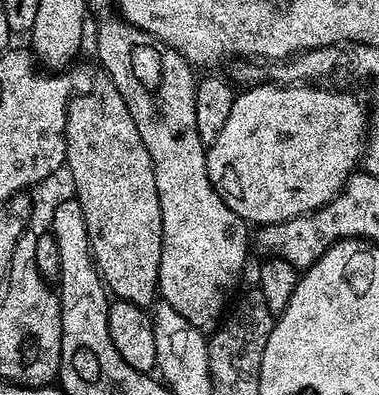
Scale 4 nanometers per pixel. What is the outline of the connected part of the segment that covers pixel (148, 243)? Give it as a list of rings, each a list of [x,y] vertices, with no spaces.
[[[99,77],[91,85],[90,91],[75,94],[66,110],[66,161],[67,169],[72,173],[75,182],[74,198],[77,199],[80,209],[84,209],[84,225],[88,225],[88,241],[90,242],[90,256],[94,258],[103,283],[106,284],[109,294],[115,300],[123,299],[132,305],[143,309],[149,308],[159,294],[158,270],[160,269],[160,253],[162,252],[162,218],[160,217],[160,197],[156,193],[156,173],[152,169],[152,157],[148,157],[148,149],[144,149],[144,141],[140,141],[140,129],[136,129],[136,121],[132,121],[132,113],[120,97],[120,89],[105,77]]]

